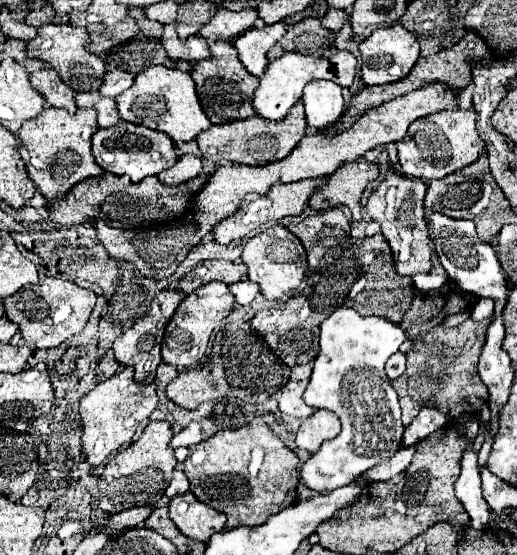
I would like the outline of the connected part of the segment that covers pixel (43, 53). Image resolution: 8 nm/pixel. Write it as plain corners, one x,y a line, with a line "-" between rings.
43,24
37,28
37,36
27,42
27,56
29,58
37,58
41,62
45,62
49,68
53,68
55,72
59,72
61,80
71,86
75,92
93,92
99,90
103,74
105,74
105,62
99,56
93,56
85,50
85,42
87,42
87,32
81,26
71,26
71,24

